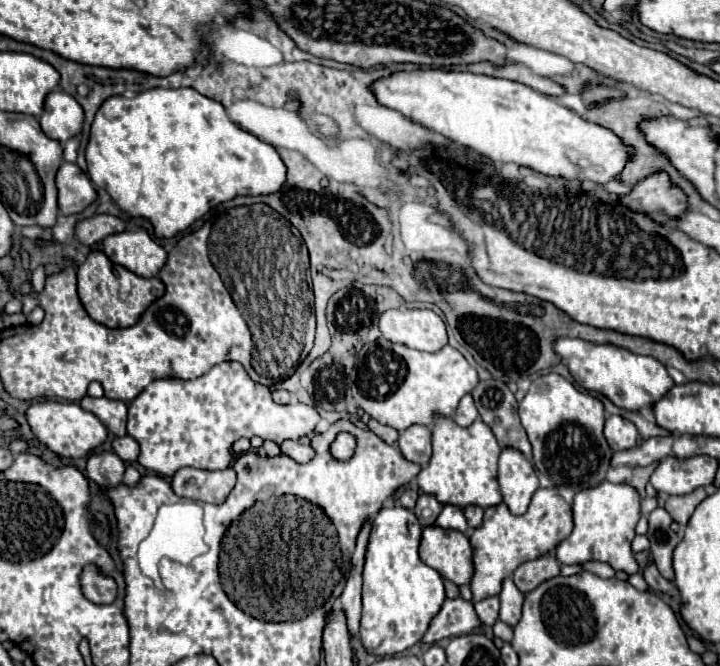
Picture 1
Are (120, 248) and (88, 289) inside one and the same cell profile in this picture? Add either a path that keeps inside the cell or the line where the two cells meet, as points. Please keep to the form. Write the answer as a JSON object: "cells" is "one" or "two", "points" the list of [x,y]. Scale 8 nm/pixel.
{"cells":"two","points":[[100,248],[102,252],[114,264],[121,265],[122,268],[128,269],[131,273],[139,275],[139,277],[151,278],[158,276]]}

